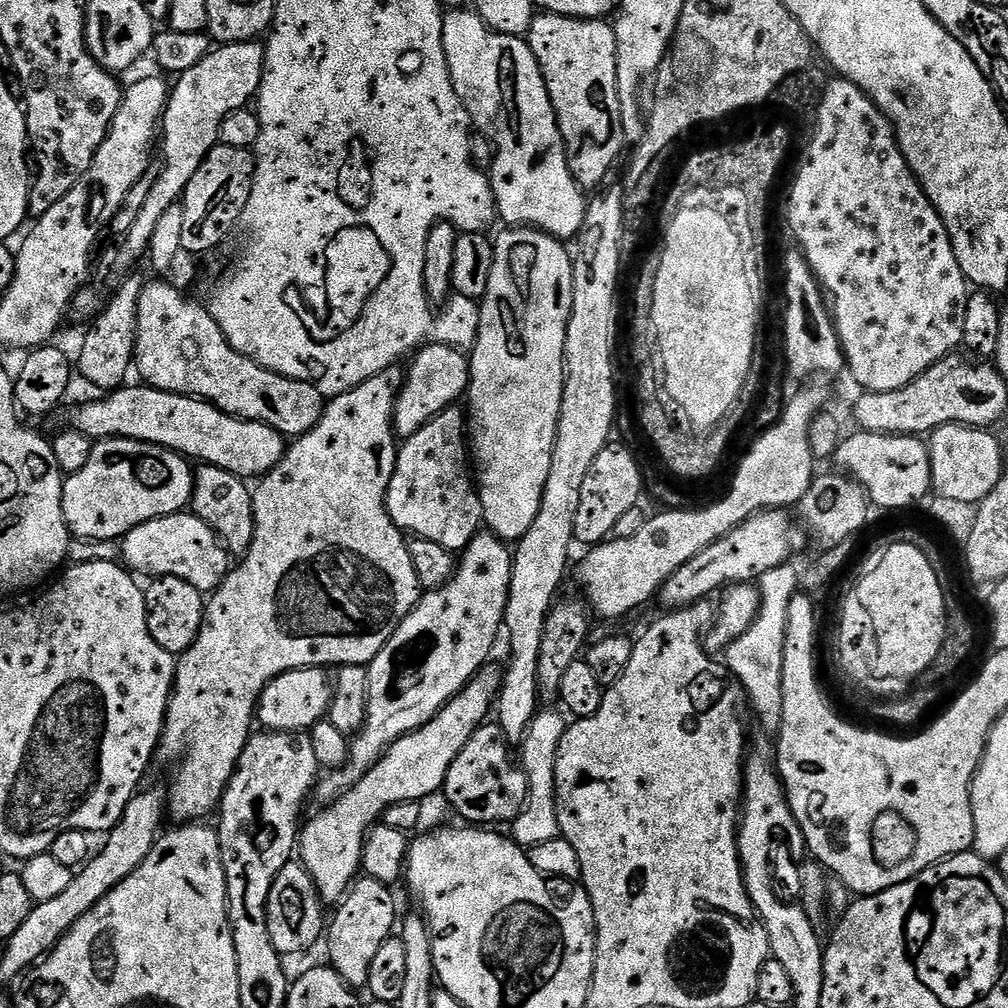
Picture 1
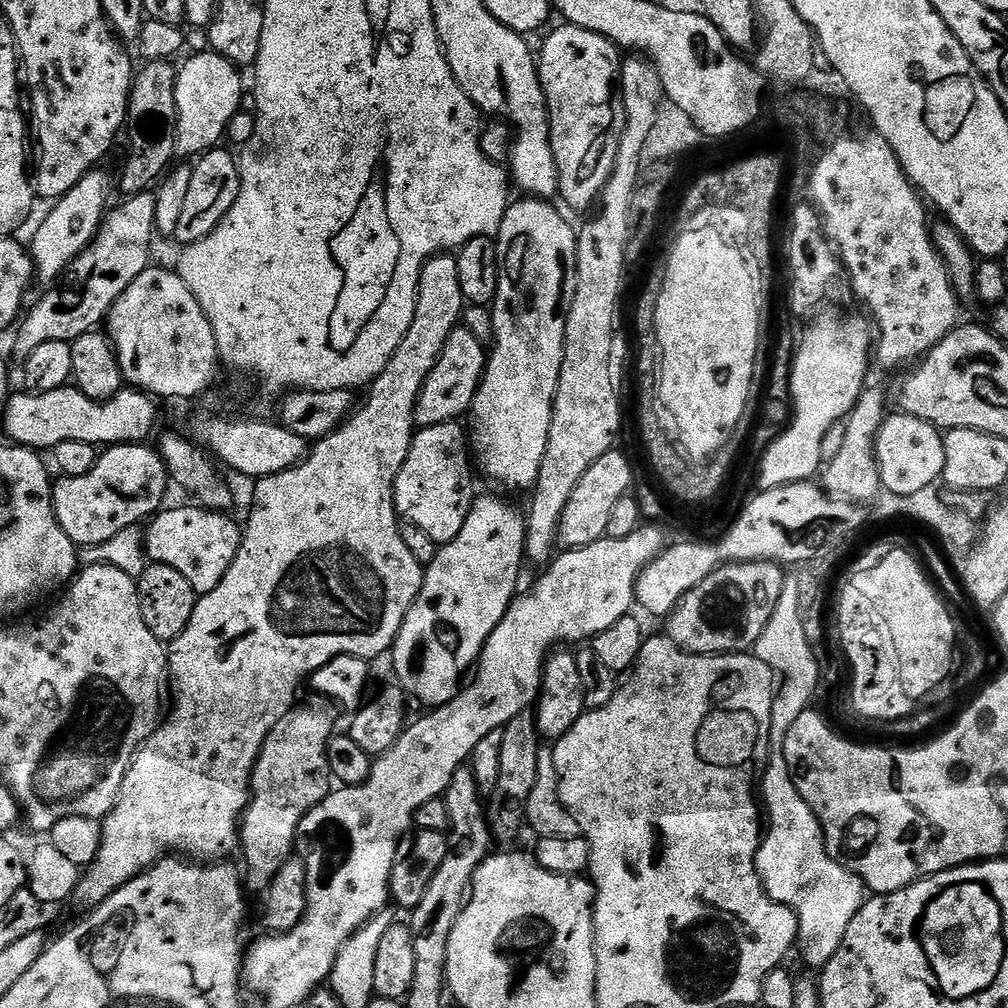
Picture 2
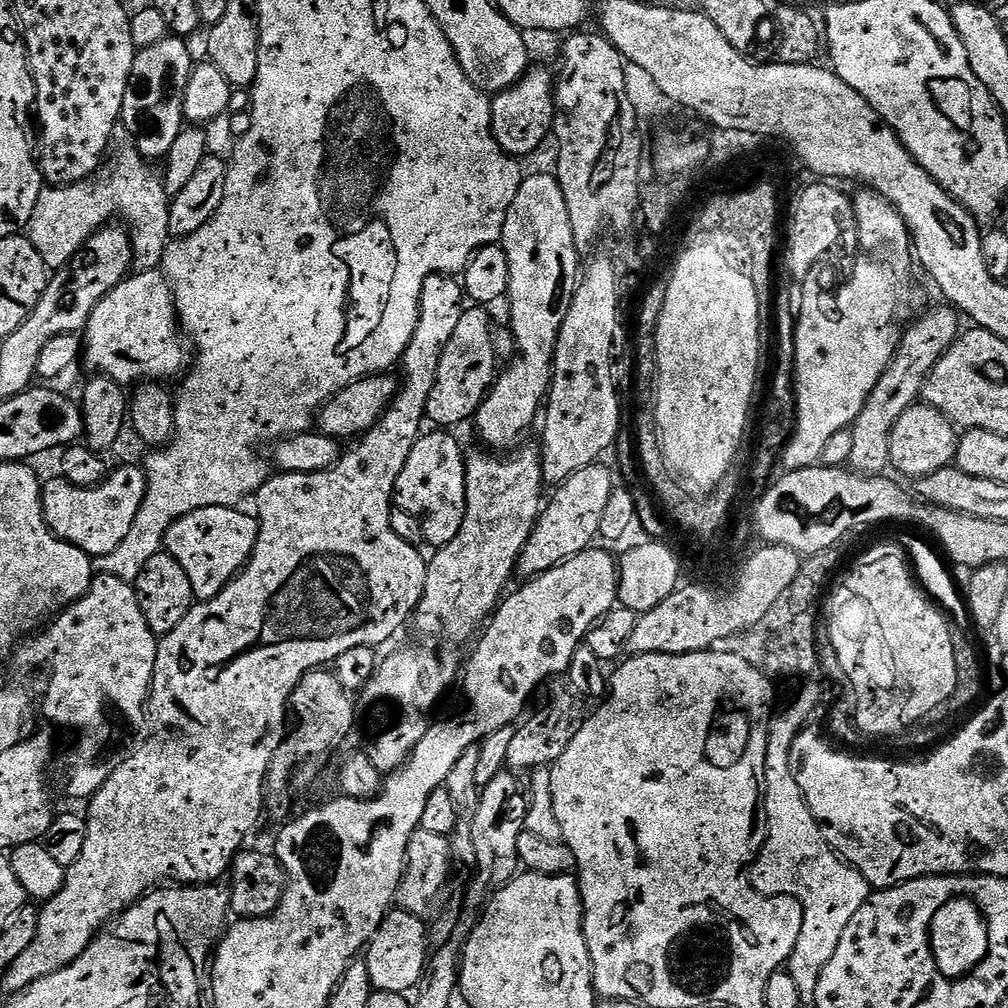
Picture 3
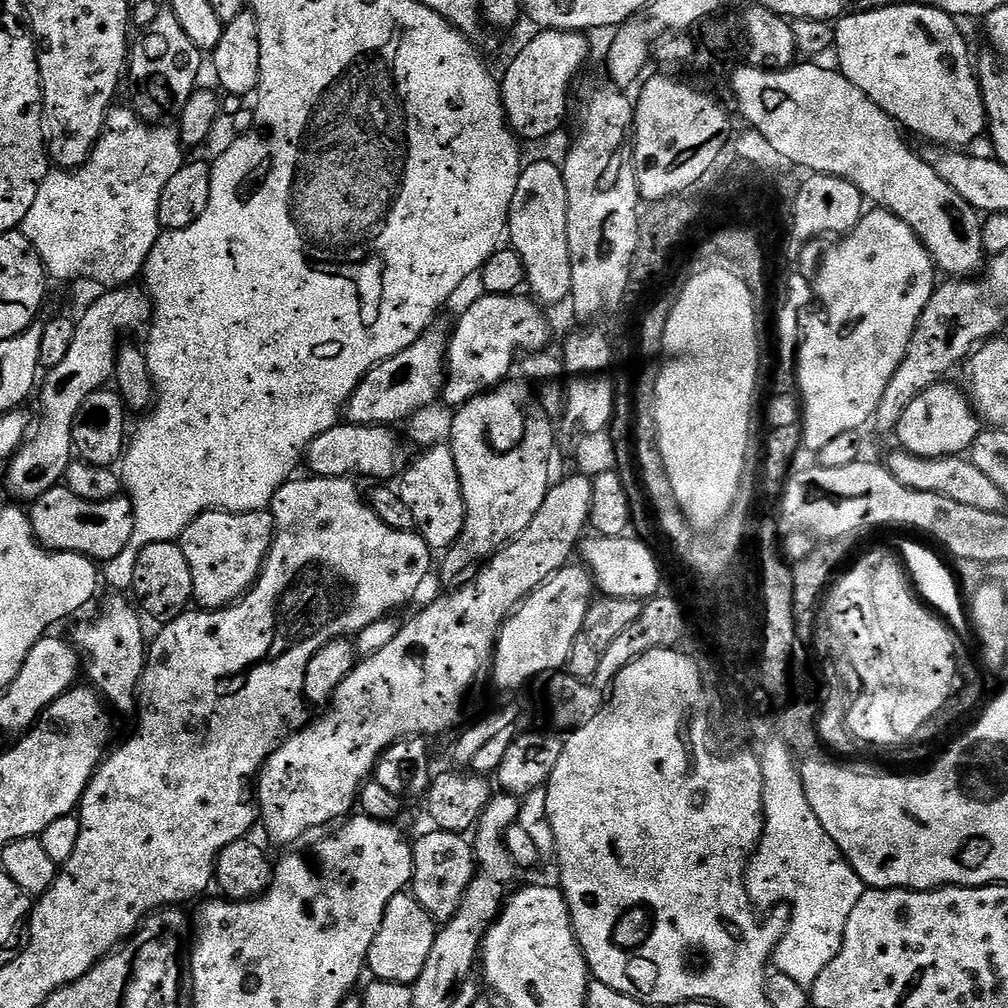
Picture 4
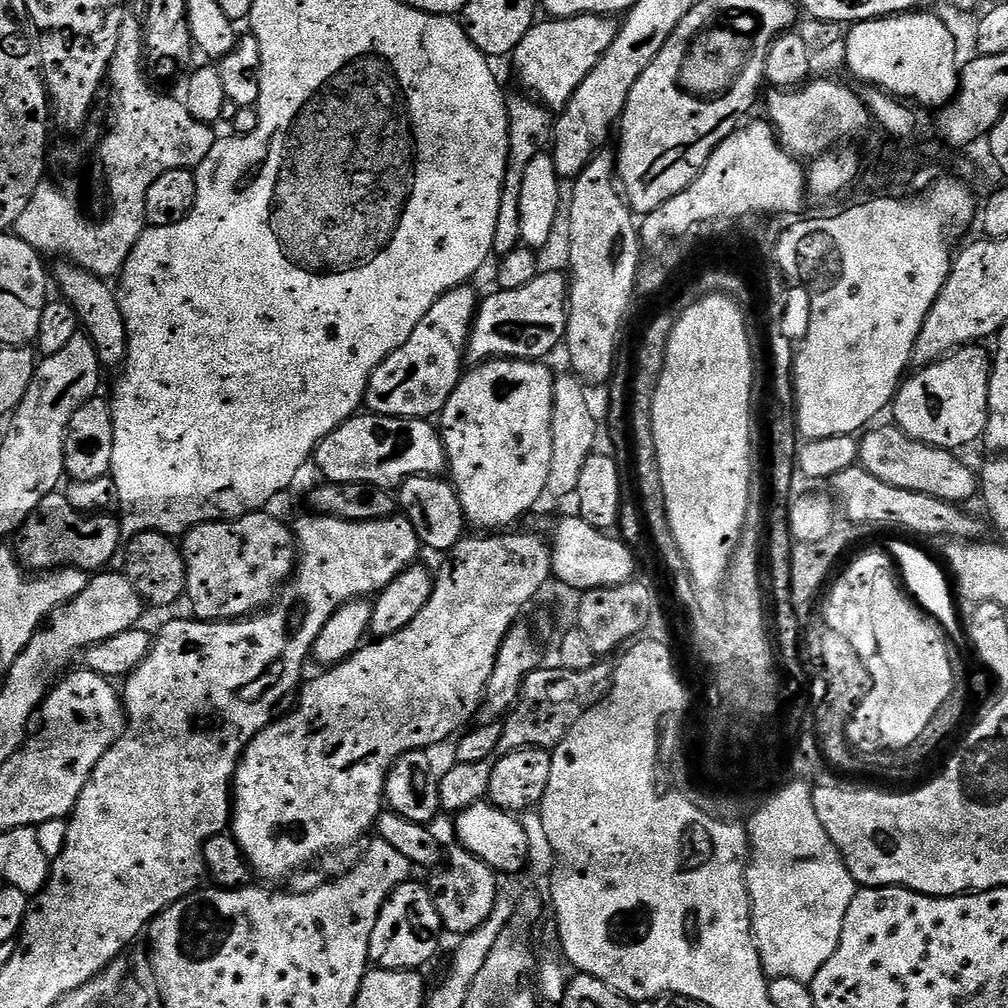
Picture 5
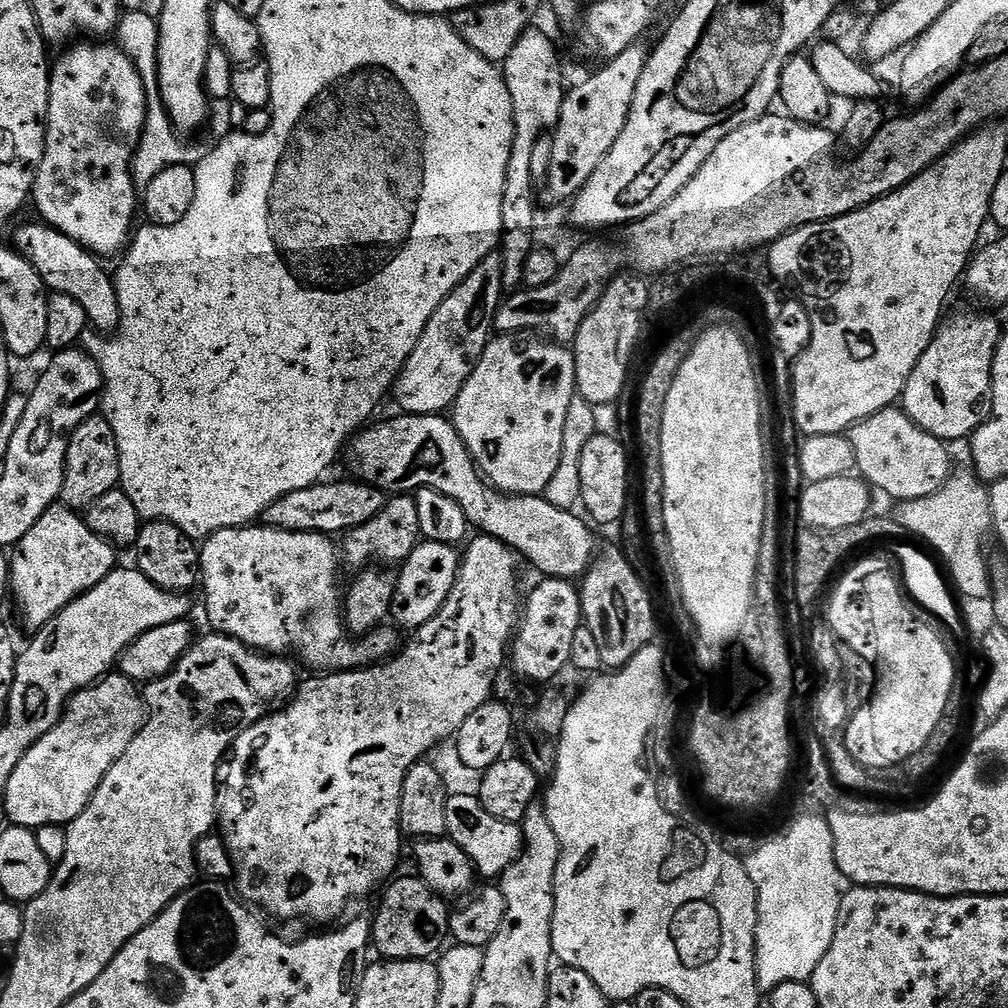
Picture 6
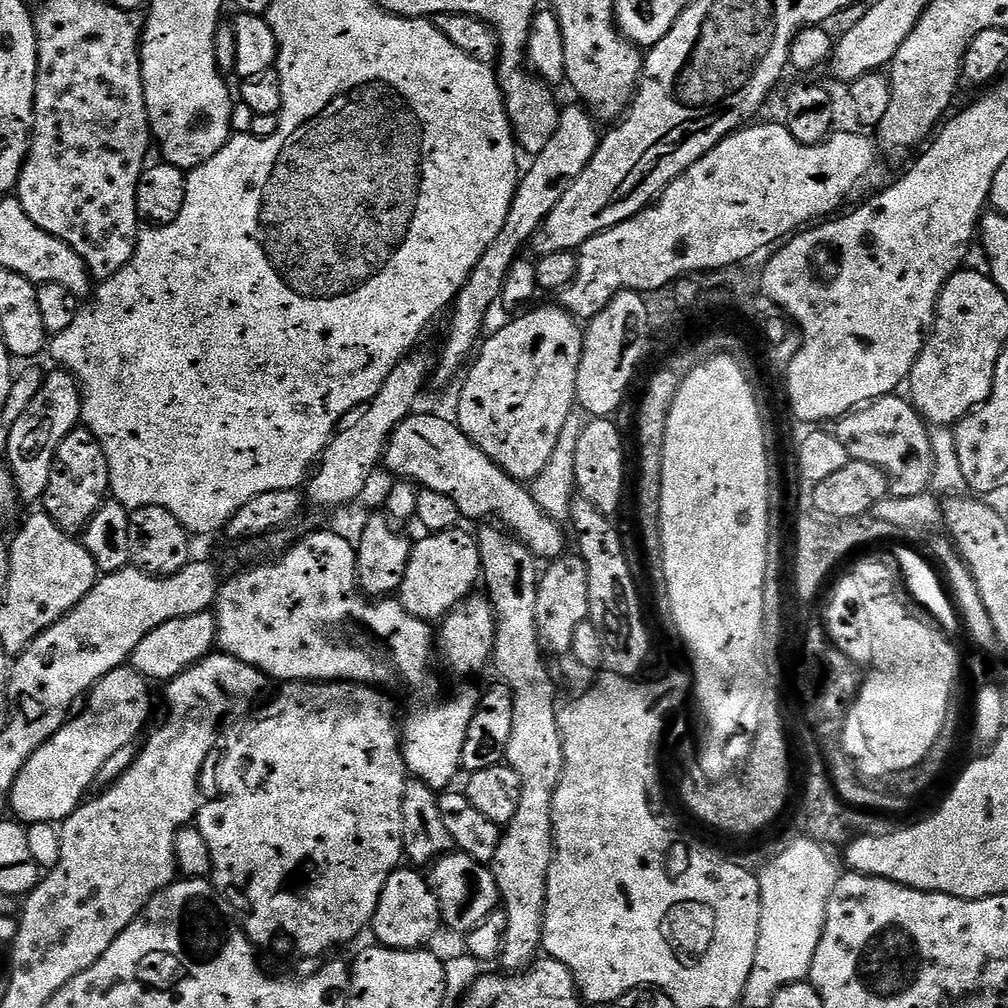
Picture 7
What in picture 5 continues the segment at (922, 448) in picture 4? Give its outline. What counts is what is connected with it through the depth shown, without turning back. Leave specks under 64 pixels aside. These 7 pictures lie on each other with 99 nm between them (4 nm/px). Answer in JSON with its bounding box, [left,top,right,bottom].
[890,346,990,450]

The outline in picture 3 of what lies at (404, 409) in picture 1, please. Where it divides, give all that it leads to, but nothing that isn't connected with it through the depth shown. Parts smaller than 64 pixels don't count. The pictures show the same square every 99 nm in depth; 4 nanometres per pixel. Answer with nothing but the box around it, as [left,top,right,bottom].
[426,306,498,430]

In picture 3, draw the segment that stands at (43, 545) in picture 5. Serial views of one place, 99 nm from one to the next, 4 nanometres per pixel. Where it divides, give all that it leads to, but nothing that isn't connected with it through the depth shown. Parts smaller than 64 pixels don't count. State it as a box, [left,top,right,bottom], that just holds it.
[43,464,148,558]

